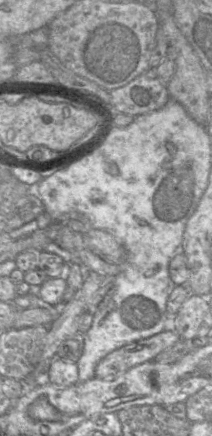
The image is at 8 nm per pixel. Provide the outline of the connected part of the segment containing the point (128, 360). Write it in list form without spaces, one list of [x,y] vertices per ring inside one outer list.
[[[168,325],[156,335],[132,342],[106,355],[96,366],[95,377],[113,379],[137,365],[154,360],[180,339],[177,332]]]

